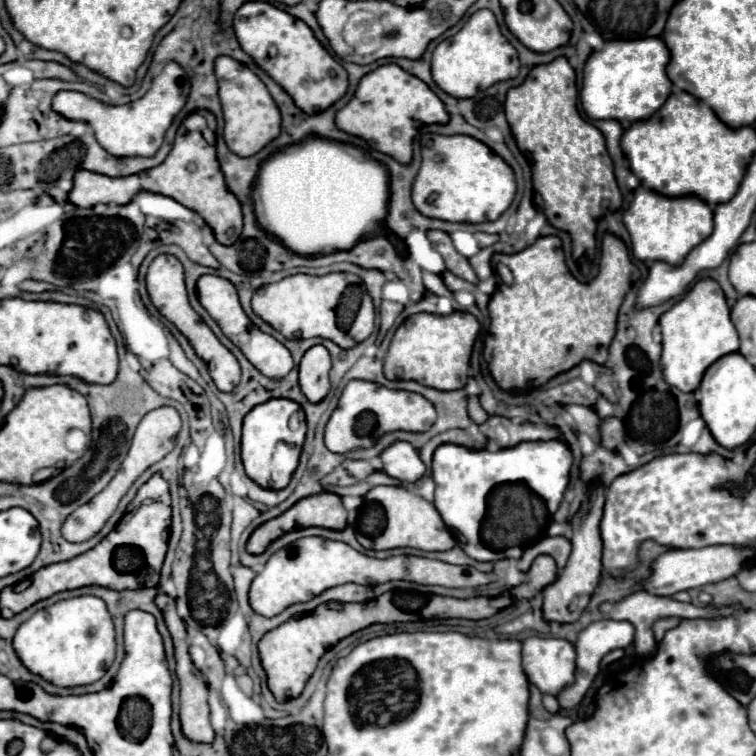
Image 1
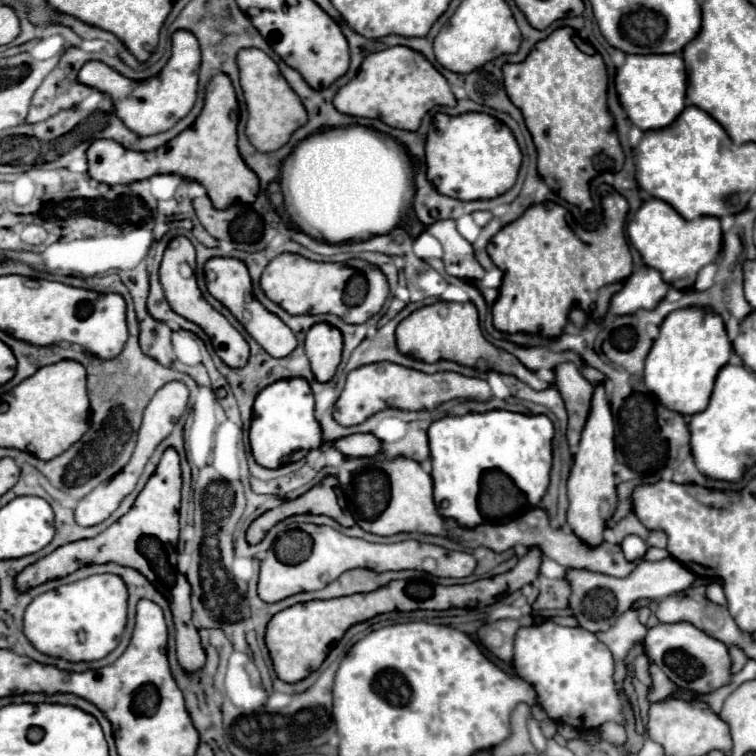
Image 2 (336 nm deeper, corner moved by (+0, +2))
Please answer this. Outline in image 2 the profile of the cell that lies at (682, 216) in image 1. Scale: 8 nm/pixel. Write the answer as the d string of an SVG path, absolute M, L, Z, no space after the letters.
M650 199L636 211L634 219L627 225L627 236L630 237L630 244L640 251L644 263L660 271L662 279L680 291L694 287L698 271L704 265L718 261L722 249L722 229L716 217L686 221L660 199Z

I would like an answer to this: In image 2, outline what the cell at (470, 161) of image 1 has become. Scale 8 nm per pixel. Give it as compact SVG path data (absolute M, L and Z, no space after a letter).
M470 111L456 117L438 113L430 125L426 141L428 179L448 197L462 201L494 199L514 185L522 163L522 151L520 157L518 151L518 143L508 125L488 113Z

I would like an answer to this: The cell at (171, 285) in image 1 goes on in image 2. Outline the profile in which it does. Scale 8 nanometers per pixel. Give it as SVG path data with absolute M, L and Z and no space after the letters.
M174 237L170 241L170 245L166 247L166 253L164 253L164 259L162 259L162 265L160 265L160 283L164 287L164 293L166 293L166 301L170 303L172 311L176 311L178 315L186 317L188 321L200 325L208 337L212 339L212 347L214 351L218 353L218 357L228 365L228 367L244 367L246 361L248 361L248 355L250 355L250 347L246 343L246 339L230 325L230 321L218 313L200 293L198 289L198 283L196 283L196 277L182 277L180 275L180 265L182 263L188 263L188 265L194 265L196 261L196 251L194 251L194 245L190 243L188 237Z

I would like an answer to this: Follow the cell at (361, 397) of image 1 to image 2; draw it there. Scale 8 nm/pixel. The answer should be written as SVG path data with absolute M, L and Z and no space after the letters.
M370 363L366 367L358 367L348 373L342 395L338 397L334 407L334 419L340 425L360 425L368 417L372 417L374 413L386 407L396 407L406 411L434 409L440 403L450 401L454 397L486 401L492 397L492 391L484 379L464 377L452 371L440 371L440 373L428 375L422 371L414 371L410 367L402 367L398 363Z

